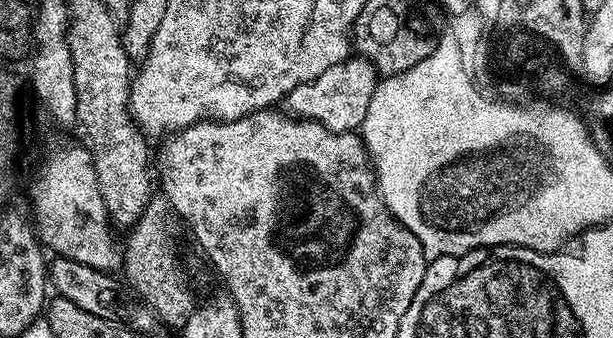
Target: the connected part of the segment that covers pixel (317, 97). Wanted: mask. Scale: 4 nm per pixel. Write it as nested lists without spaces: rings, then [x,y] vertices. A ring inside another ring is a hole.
[[[352,55],[348,60],[322,71],[318,79],[294,87],[294,91],[287,95],[286,105],[301,119],[322,123],[335,133],[349,133],[363,126],[366,107],[370,107],[370,95],[374,95],[377,80],[378,74],[372,62],[366,57]]]

